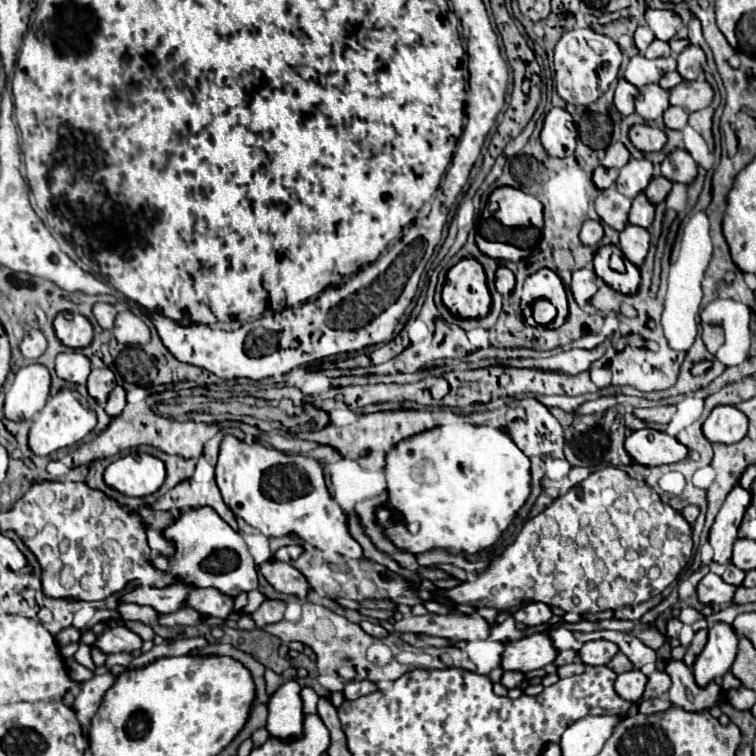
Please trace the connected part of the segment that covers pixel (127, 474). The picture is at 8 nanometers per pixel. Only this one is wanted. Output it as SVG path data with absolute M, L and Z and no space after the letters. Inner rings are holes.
M127 455L113 461L105 469L105 483L129 497L145 497L155 493L165 481L163 461L151 455Z

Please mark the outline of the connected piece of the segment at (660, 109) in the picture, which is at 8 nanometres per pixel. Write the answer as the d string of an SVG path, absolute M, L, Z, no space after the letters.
M645 85L639 89L639 95L635 97L635 109L647 121L659 119L665 113L665 109L669 107L667 97L669 97L669 93L665 89L661 89L659 85Z

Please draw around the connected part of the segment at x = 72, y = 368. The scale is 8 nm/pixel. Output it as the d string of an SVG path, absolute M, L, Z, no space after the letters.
M59 353L55 359L55 371L61 379L83 385L91 373L91 361L83 353Z

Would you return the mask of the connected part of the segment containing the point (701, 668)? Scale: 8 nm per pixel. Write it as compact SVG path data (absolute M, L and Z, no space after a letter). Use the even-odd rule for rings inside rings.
M715 623L709 627L709 641L693 665L697 685L707 685L713 679L721 679L737 657L737 633L727 623Z

